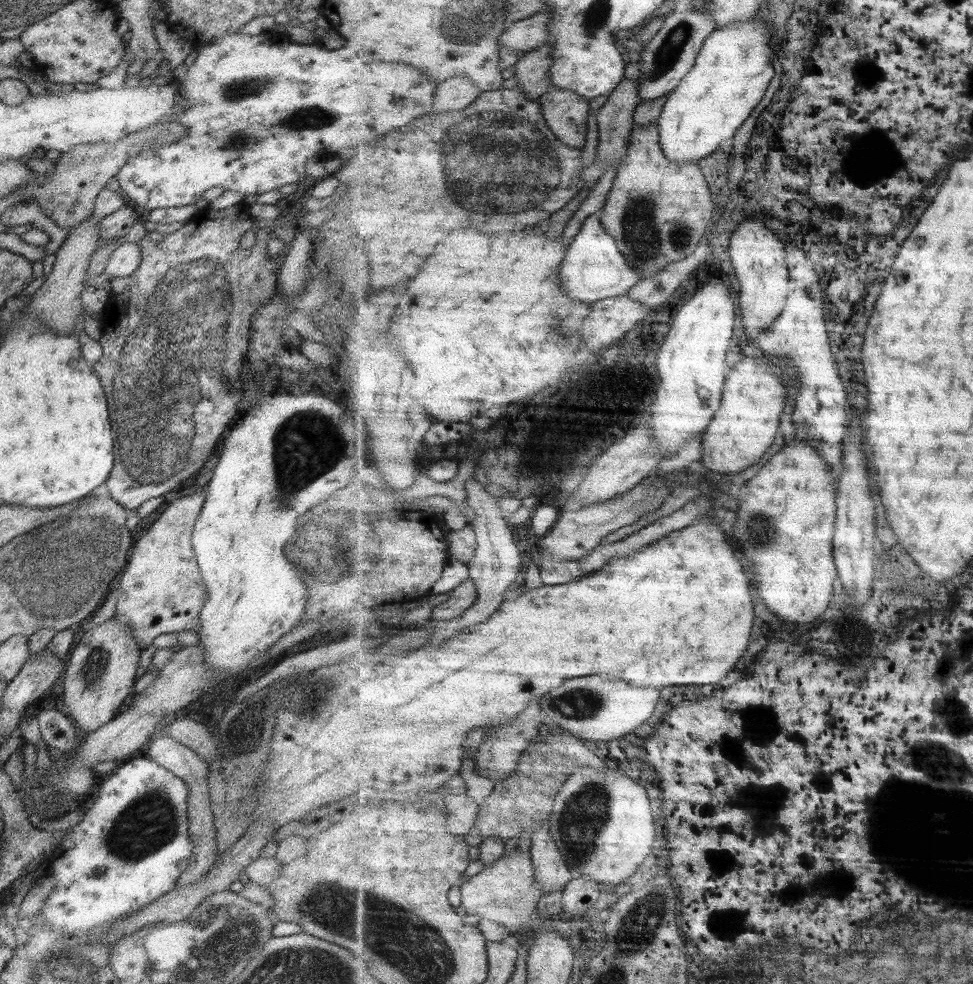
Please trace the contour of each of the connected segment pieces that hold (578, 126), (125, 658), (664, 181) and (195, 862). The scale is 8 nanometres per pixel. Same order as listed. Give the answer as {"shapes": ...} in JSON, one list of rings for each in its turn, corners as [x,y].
{"shapes":[[[[552,89],[540,99],[552,130],[568,146],[583,149],[588,142],[588,118],[590,99],[582,93],[564,89]]],[[[114,615],[87,630],[80,643],[72,650],[70,661],[60,683],[63,684],[64,704],[82,734],[110,722],[132,696],[139,667],[141,648],[134,642],[132,628],[118,624]]],[[[659,121],[645,127],[637,124],[631,141],[628,154],[623,158],[620,172],[614,180],[614,187],[608,195],[609,199],[604,206],[601,220],[609,233],[618,240],[624,256],[628,257],[628,260],[639,268],[643,278],[646,278],[657,275],[669,264],[696,254],[699,246],[707,238],[718,206],[714,202],[715,197],[710,190],[710,184],[698,163],[675,163],[665,153]]],[[[157,732],[150,740],[148,748],[153,762],[167,768],[172,774],[182,778],[187,784],[188,793],[188,816],[189,835],[193,842],[194,850],[188,863],[187,869],[178,877],[177,886],[185,887],[191,885],[215,863],[217,858],[217,829],[215,828],[215,816],[211,809],[211,795],[209,794],[209,770],[207,762],[194,752],[191,748],[184,746],[181,742],[174,740],[171,736]]]]}

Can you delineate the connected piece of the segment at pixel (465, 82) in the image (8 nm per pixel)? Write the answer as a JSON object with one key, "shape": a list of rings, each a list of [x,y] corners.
{"shape":[[[467,77],[440,82],[435,96],[434,112],[464,110],[475,104],[485,92],[472,83],[473,80]]]}

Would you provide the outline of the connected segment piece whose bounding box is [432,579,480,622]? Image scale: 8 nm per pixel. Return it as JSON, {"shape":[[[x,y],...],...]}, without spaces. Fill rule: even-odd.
{"shape":[[[474,579],[467,580],[458,585],[451,597],[432,612],[432,620],[450,621],[468,612],[479,599],[478,583]]]}

